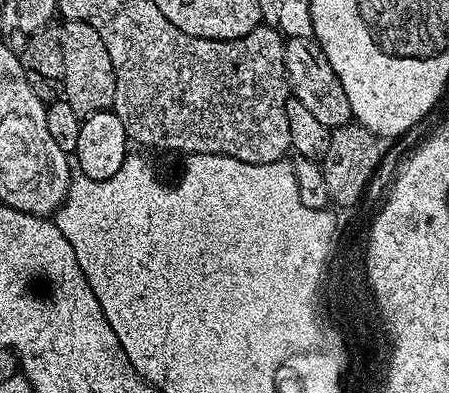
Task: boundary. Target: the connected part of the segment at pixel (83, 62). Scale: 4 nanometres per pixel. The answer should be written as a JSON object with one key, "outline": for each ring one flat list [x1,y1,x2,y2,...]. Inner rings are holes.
{"outline":[[68,21,62,22,63,26,58,26,59,42,61,43,61,55,65,59,65,67,63,68,63,79,61,82,61,93,65,100,73,107,73,111,77,111,81,115,89,113,98,113,100,109,111,109,115,104,115,72,113,71,113,59,109,59,109,51,105,51,105,43,101,39,101,35,97,35,97,31,93,31,93,27,89,27,89,23,84,21]]}

